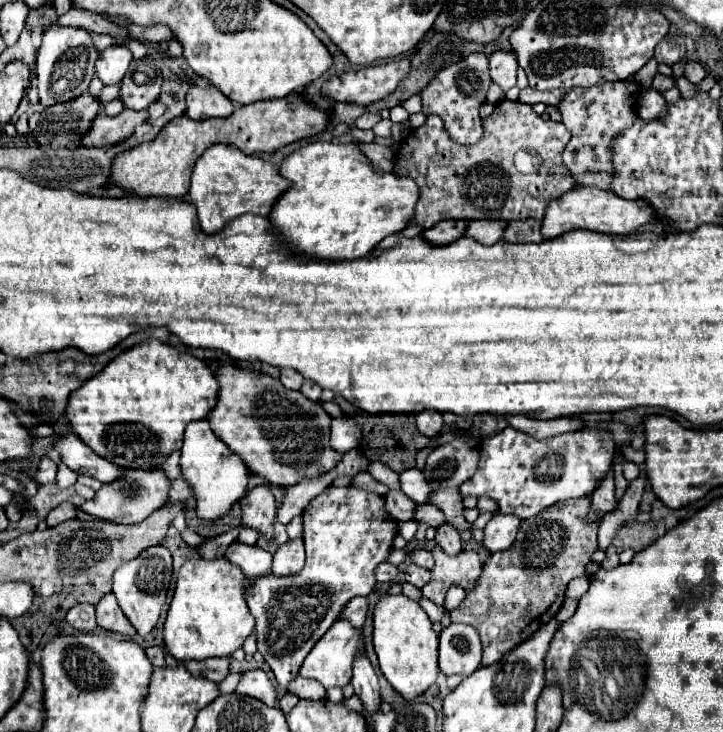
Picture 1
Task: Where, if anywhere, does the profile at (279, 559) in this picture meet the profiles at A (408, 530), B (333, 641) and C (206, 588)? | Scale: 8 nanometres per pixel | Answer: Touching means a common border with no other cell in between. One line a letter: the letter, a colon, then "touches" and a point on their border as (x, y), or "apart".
A: apart
B: apart
C: apart

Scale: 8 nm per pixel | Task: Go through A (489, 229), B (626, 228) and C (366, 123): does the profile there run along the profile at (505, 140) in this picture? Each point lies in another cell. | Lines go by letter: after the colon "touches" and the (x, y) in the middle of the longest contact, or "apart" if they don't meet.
A: touches (489, 220)
B: touches (555, 198)
C: apart

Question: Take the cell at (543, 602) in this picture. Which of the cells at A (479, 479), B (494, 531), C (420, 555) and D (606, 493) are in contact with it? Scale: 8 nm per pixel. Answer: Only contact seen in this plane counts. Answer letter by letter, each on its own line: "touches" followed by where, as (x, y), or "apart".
A: touches (555, 503)
B: touches (513, 542)
C: apart
D: touches (588, 512)

